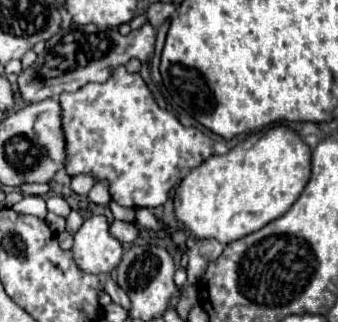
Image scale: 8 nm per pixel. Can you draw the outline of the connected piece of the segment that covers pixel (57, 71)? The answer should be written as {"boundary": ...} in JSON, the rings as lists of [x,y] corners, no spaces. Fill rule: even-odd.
{"boundary":[[[149,23],[139,31],[131,31],[129,35],[121,35],[117,29],[99,29],[95,25],[71,25],[53,35],[47,41],[45,53],[39,55],[31,67],[23,69],[23,73],[17,77],[17,89],[23,101],[35,103],[47,97],[57,97],[63,91],[77,91],[87,83],[103,83],[117,65],[125,65],[133,57],[139,61],[149,61],[153,45],[155,29]]]}

